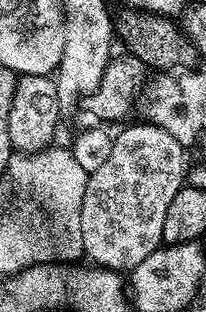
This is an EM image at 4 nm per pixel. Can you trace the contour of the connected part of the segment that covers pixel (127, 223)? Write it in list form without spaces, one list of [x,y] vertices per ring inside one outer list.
[[[147,121],[139,122],[113,136],[109,159],[105,160],[101,168],[89,172],[83,189],[82,209],[79,211],[79,227],[82,229],[87,260],[95,266],[121,273],[130,273],[163,244],[162,230],[166,223],[166,212],[175,194],[185,186],[187,180],[185,144],[161,126]]]

